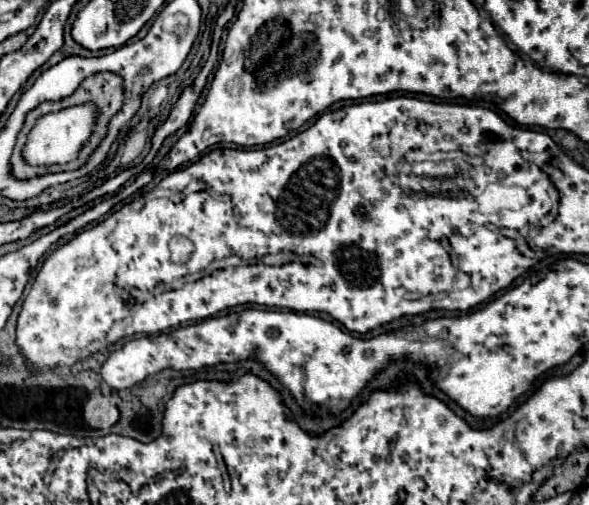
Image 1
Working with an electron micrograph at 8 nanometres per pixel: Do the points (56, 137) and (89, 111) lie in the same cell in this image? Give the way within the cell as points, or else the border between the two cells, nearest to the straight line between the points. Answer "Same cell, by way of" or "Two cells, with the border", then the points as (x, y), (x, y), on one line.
Same cell, by way of (54, 130)

